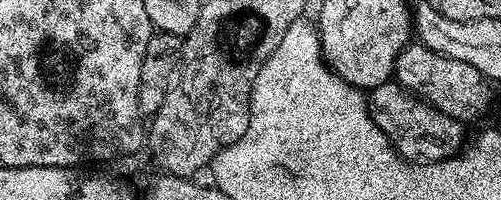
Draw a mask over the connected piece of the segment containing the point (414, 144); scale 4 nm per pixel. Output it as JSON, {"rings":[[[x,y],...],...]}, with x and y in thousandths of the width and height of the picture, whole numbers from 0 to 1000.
{"rings":[[[772,405],[737,440],[735,520],[743,605],[774,685],[786,750],[820,815],[874,820],[882,795],[898,795],[924,750],[924,620],[878,565],[878,545],[848,515],[832,475],[802,450],[792,405]]]}

